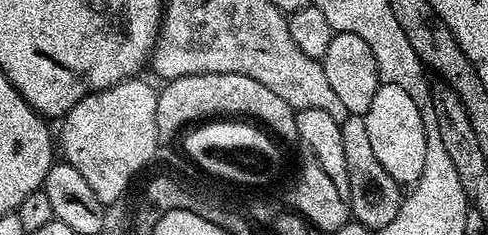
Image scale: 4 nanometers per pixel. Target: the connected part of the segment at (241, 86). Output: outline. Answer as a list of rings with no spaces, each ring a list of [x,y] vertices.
[[[189,74],[168,80],[162,87],[157,92],[157,134],[160,141],[167,142],[175,135],[178,137],[188,126],[211,122],[216,118],[242,118],[247,122],[258,122],[280,141],[295,142],[299,139],[296,109],[273,94],[273,90],[261,86],[261,82],[245,78],[245,74]]]

